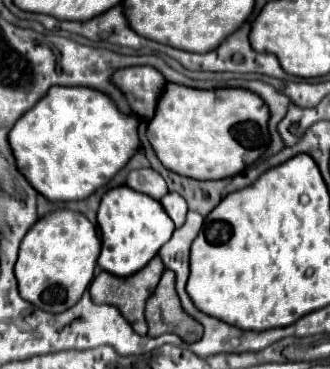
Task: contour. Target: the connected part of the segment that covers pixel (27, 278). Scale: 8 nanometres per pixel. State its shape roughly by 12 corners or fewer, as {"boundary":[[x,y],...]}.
{"boundary":[[46,213],[20,243],[20,297],[78,303],[100,239],[82,213]]}

